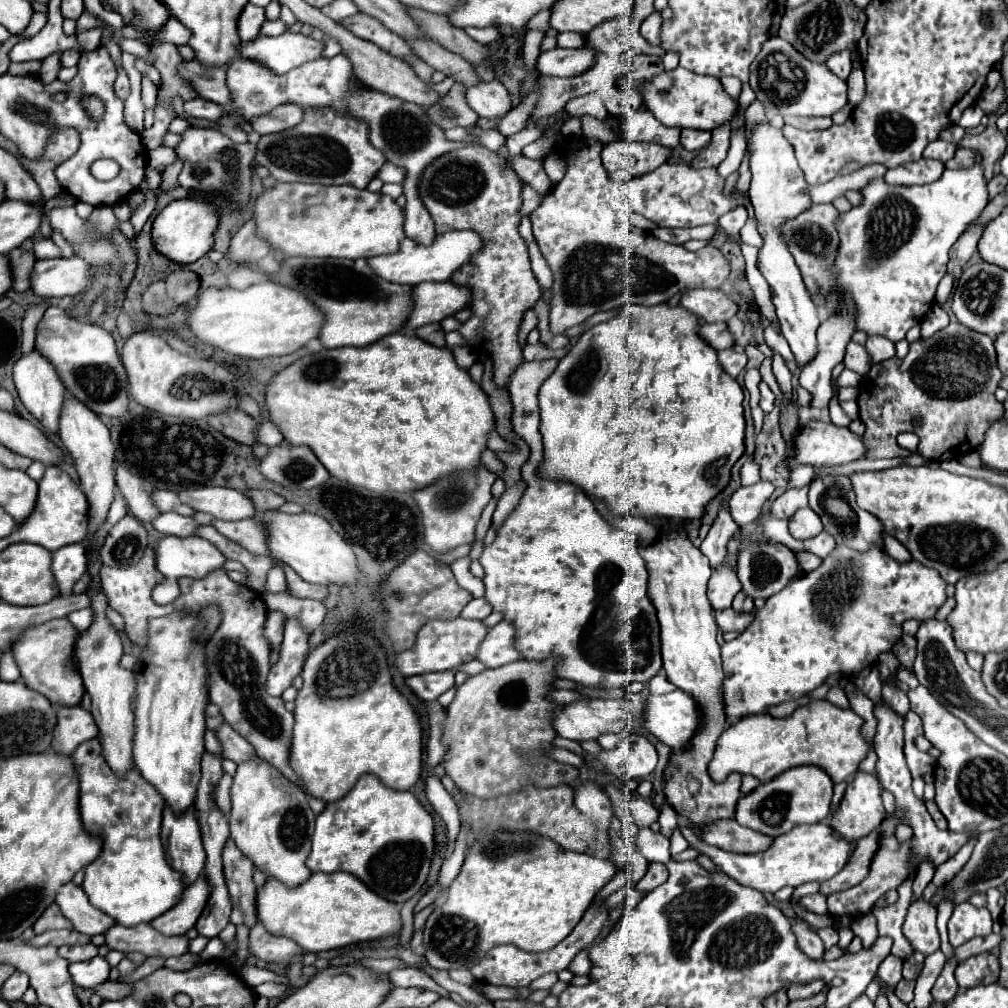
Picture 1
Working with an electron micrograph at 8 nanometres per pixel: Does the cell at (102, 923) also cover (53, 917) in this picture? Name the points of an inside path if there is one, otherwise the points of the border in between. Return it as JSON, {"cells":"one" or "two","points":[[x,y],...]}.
{"cells":"two","points":[[55,903],[58,904],[58,906],[61,908],[62,914],[66,916],[66,918],[70,920],[70,922],[73,924],[73,929]]}

